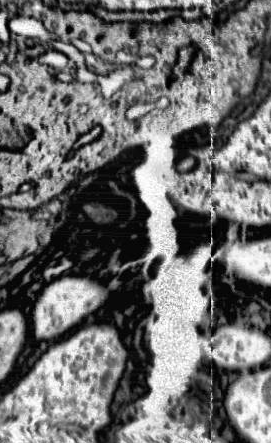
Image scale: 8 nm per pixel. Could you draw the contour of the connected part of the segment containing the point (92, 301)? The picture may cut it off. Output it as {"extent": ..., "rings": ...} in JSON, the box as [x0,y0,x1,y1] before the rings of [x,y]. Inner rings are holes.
{"extent":[31,275,107,341],"rings":[[[61,275],[59,279],[51,281],[39,295],[39,299],[33,305],[31,321],[33,321],[33,337],[39,341],[51,341],[67,331],[75,329],[81,325],[93,311],[97,311],[105,299],[107,299],[107,289],[103,283],[99,287],[95,285],[97,279],[91,279],[87,275]]]}

